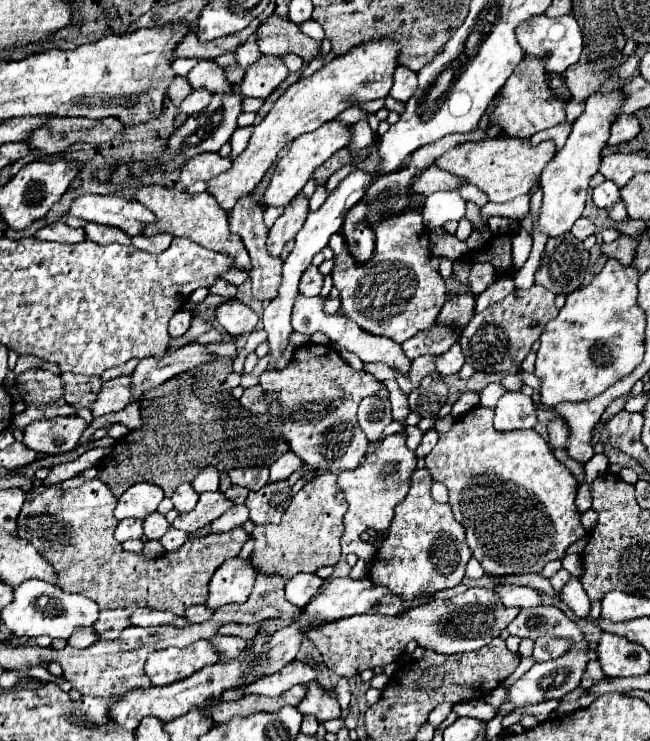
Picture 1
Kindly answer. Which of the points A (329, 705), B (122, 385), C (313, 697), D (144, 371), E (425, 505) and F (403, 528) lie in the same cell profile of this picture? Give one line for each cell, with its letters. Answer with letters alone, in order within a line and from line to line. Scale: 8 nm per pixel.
A C
B
D
E F

